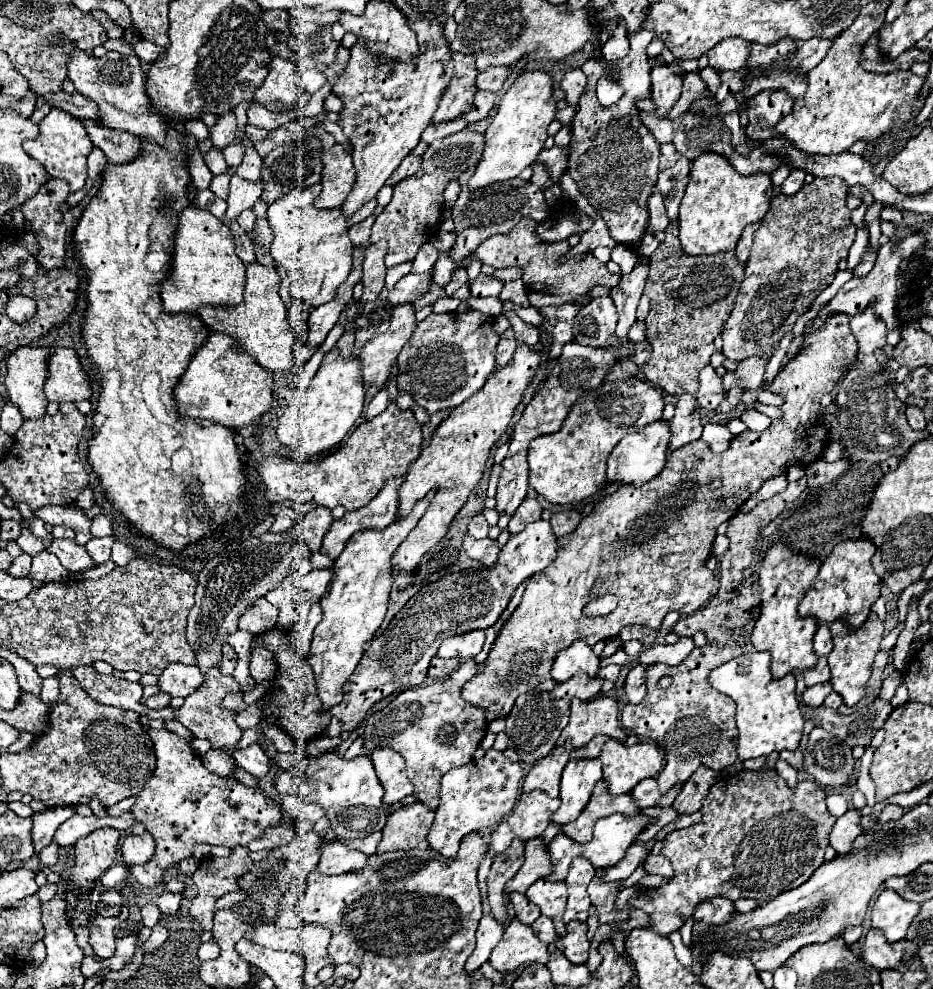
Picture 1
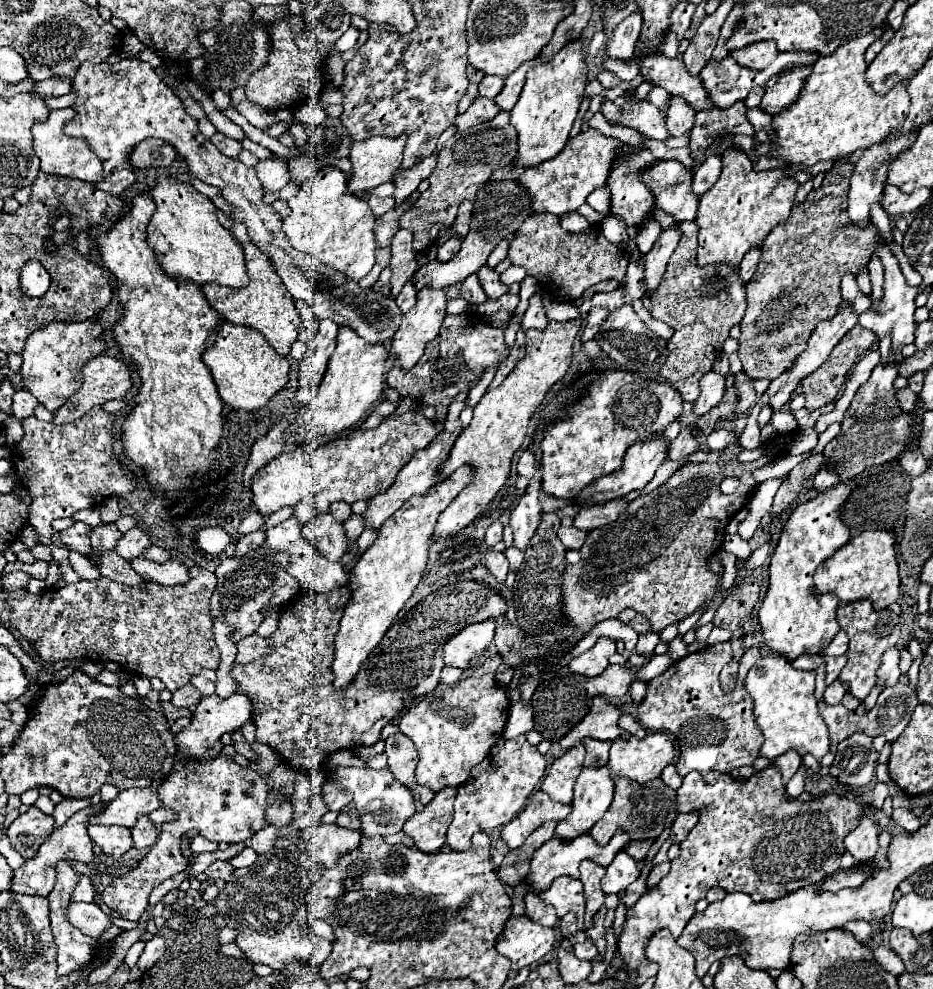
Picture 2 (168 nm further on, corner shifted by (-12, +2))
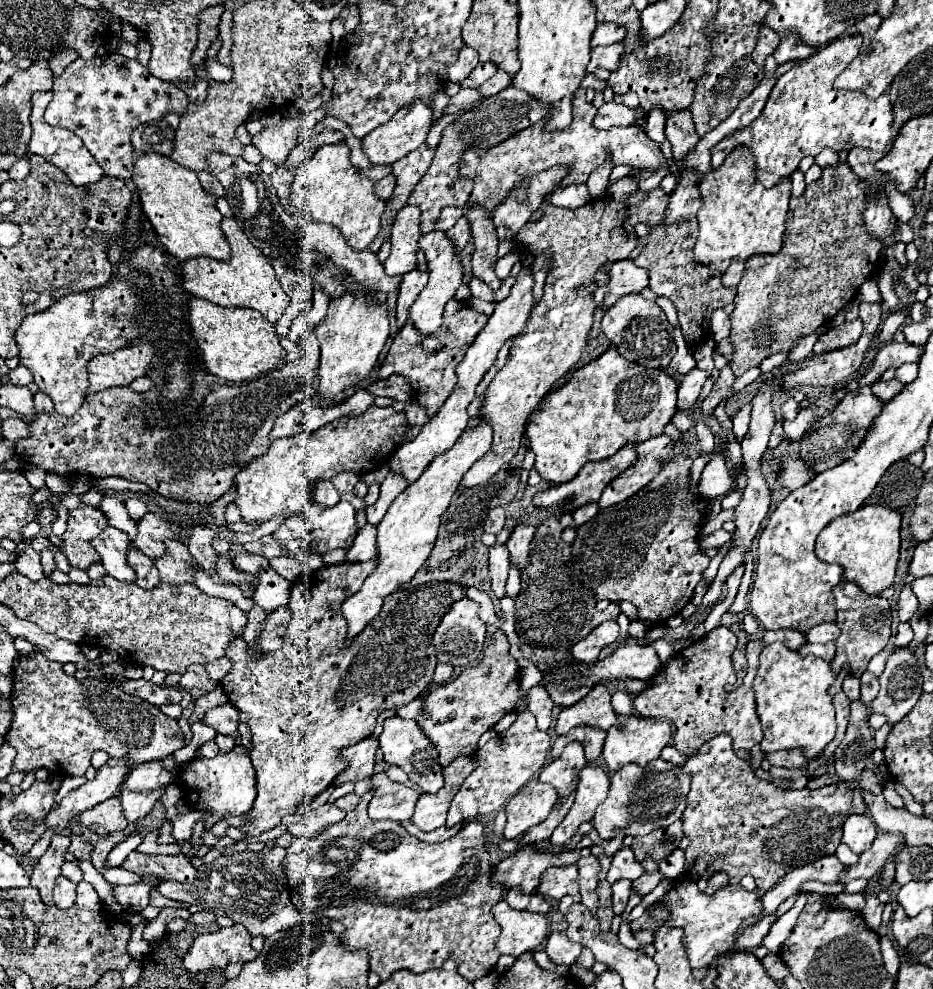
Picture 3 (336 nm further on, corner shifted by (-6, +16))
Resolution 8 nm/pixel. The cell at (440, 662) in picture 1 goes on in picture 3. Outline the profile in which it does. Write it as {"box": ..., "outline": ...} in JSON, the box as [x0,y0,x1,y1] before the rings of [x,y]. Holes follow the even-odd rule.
{"box":[433,664,453,684],"outline":[[[437,664],[433,682],[435,684],[443,684],[443,682],[447,682],[451,678],[451,674],[453,674],[453,666],[451,664]]]}

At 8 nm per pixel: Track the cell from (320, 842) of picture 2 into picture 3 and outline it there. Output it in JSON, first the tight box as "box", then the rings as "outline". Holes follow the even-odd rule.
{"box":[287,804,345,838],"outline":[[[323,804],[321,808],[317,810],[309,810],[303,814],[303,820],[289,826],[287,830],[293,834],[293,836],[303,836],[303,838],[315,838],[319,836],[327,826],[335,824],[335,822],[341,822],[345,818],[345,812],[339,810],[337,806],[333,804]]]}

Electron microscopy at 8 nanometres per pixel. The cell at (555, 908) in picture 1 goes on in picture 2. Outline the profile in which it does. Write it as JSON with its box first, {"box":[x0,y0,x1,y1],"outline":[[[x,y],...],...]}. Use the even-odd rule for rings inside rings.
{"box":[539,876,585,928],"outline":[[[559,876],[559,878],[555,878],[555,882],[551,884],[549,890],[539,894],[539,898],[545,904],[553,906],[559,918],[563,918],[567,912],[575,912],[579,928],[583,926],[585,898],[583,898],[583,884],[579,880],[569,878],[569,876]]]}

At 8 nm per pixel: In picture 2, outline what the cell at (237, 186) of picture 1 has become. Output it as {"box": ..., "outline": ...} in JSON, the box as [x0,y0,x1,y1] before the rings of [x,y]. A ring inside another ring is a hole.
{"box":[255,156,291,192],"outline":[[[279,156],[259,160],[259,164],[255,166],[255,172],[257,172],[257,176],[261,178],[261,182],[265,186],[265,192],[281,190],[291,180],[287,162],[285,162],[285,158],[279,158]]]}

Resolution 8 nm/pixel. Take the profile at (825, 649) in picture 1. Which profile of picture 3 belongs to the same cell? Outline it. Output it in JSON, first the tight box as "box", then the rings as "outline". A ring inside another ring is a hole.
{"box":[805,622,839,642],"outline":[[[829,622],[829,624],[821,624],[811,628],[811,632],[805,634],[807,642],[835,642],[839,638],[839,626],[837,622]]]}

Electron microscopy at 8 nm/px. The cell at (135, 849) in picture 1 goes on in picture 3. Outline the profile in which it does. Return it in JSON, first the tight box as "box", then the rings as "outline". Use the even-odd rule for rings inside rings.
{"box":[121,788,163,822],"outline":[[[163,788],[161,790],[151,790],[151,792],[129,792],[129,790],[123,790],[121,804],[123,804],[125,818],[129,822],[143,820],[151,812],[153,804],[159,800],[161,794],[163,794]]]}

